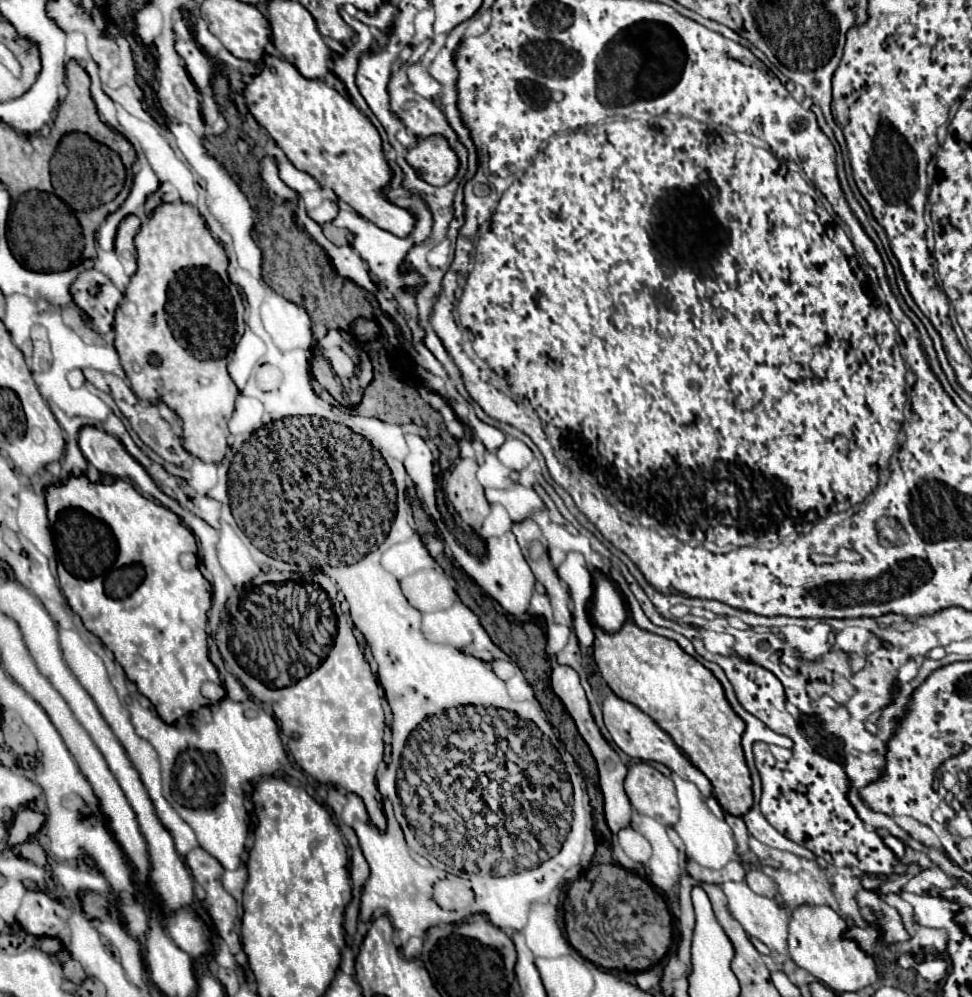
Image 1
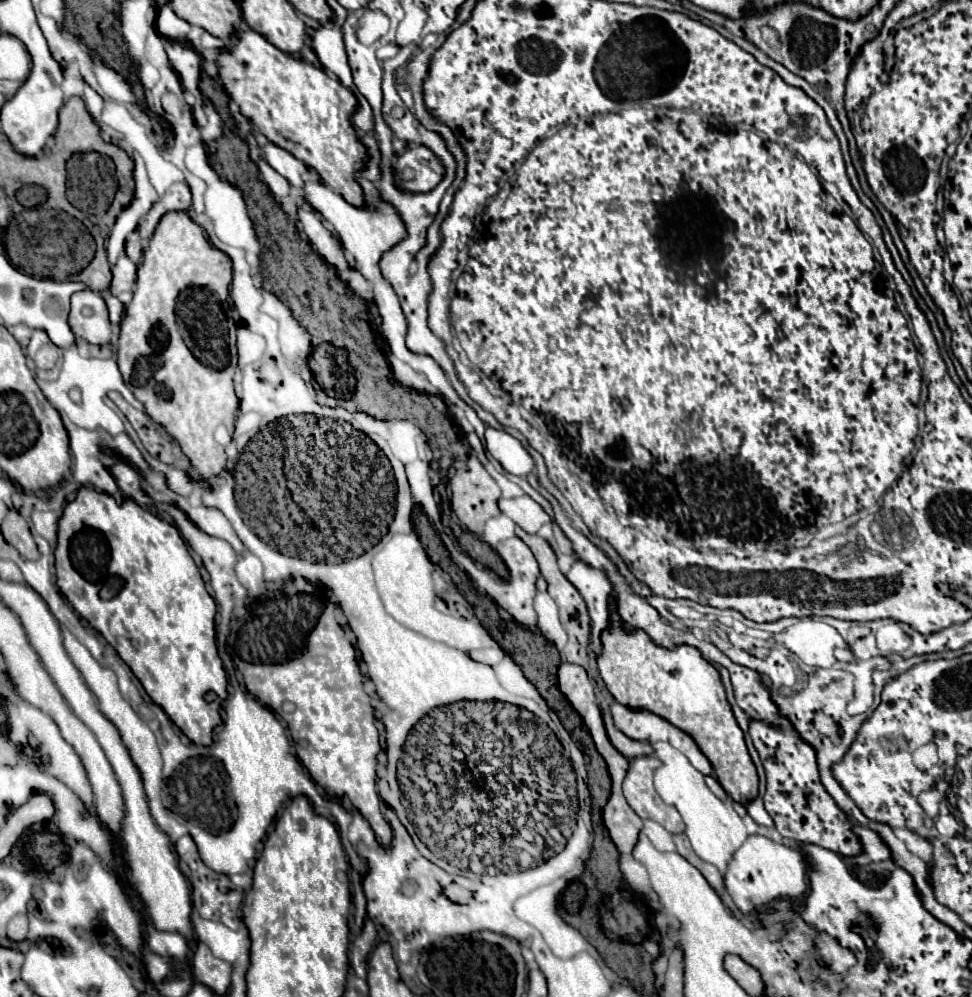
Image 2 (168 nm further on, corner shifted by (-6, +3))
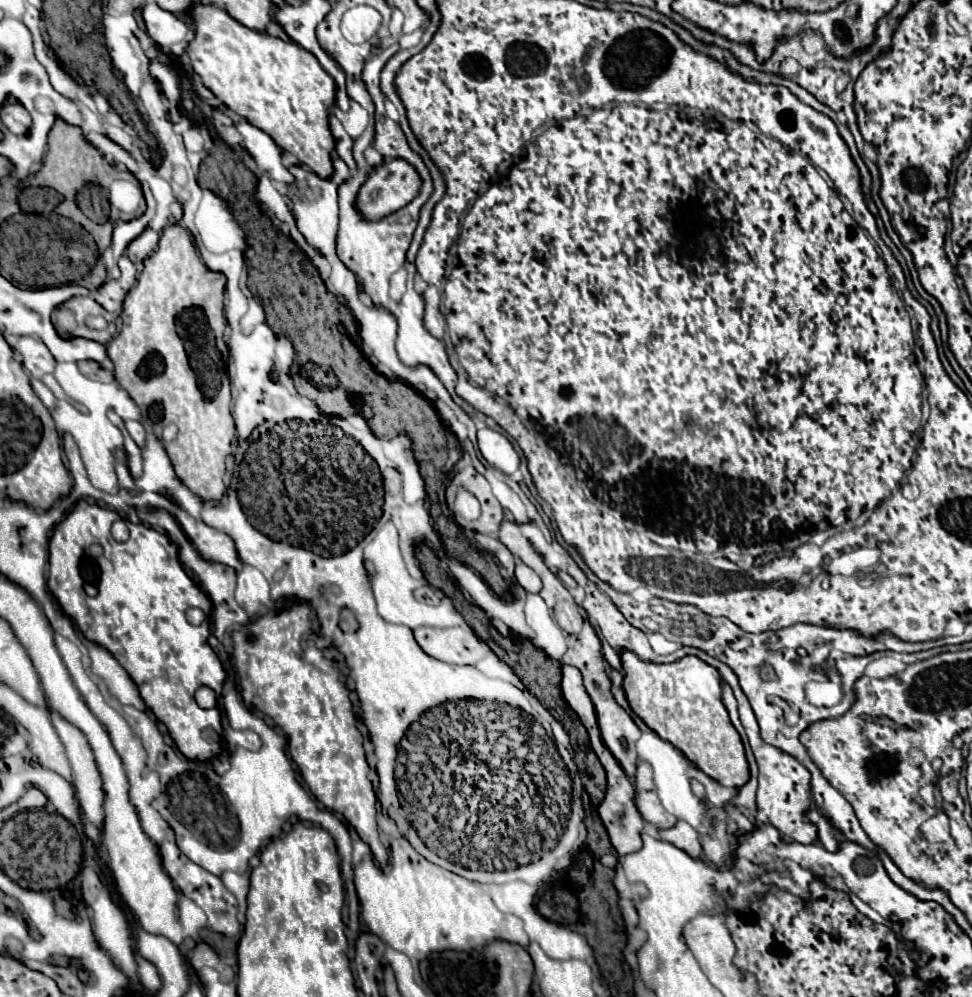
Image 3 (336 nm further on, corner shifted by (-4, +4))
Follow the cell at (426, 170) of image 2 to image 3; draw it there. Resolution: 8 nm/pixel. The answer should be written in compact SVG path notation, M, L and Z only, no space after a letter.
M406 161L382 163L382 165L374 167L374 171L368 175L364 185L360 187L358 197L356 197L356 211L368 221L378 221L378 219L402 209L404 205L408 205L418 195L420 185L422 185L422 181L410 163L406 163Z

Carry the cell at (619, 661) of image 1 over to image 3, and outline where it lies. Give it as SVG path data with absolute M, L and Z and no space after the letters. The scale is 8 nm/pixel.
M630 651L622 653L622 667L624 667L624 691L630 701L630 707L650 729L654 729L662 739L674 743L688 757L688 761L692 761L700 771L704 771L720 785L738 789L748 781L750 769L744 755L744 745L734 725L730 723L728 711L722 703L722 681L718 669L706 665L698 657L684 657L676 663L666 663L666 665L646 663L634 657L634 653Z

